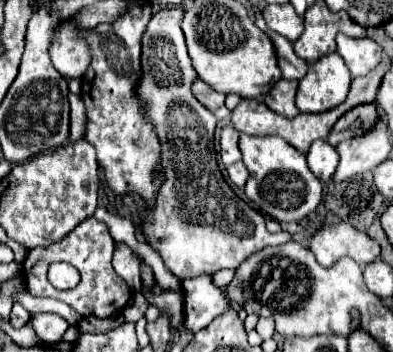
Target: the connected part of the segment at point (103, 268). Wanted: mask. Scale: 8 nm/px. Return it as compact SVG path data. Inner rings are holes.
M87 218L73 230L73 234L67 234L61 242L47 246L47 248L33 248L28 251L27 258L23 260L25 268L25 278L27 278L27 290L31 296L45 296L45 298L57 298L65 304L69 304L73 310L77 310L81 316L95 316L95 318L109 318L113 314L119 314L125 304L131 298L131 290L121 280L113 266L111 266L111 256L113 256L115 242L109 234L109 228L103 222L97 222L95 218ZM51 262L69 262L75 266L81 274L81 282L75 290L57 290L51 286L47 280L47 268Z

